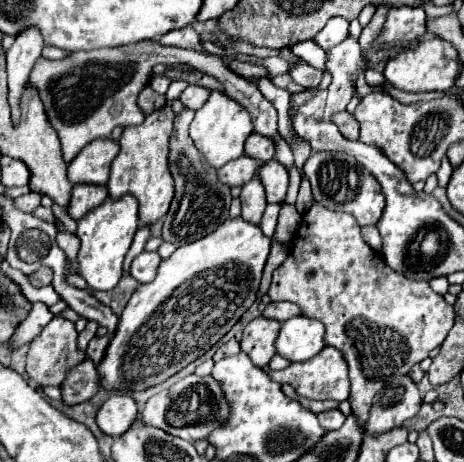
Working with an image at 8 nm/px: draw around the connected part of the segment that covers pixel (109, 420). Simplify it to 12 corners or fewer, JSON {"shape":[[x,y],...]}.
{"shape":[[112,394],[96,422],[108,436],[122,436],[138,418],[128,394]]}

